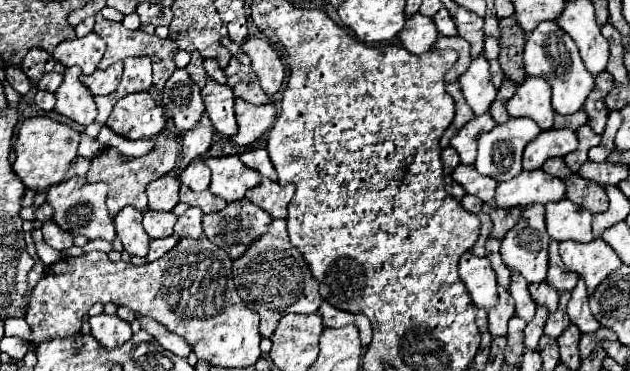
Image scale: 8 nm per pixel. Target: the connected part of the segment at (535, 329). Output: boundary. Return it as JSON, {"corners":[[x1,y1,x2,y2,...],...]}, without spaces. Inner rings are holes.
{"corners":[[537,307,537,313,533,317,531,323,527,323,523,335,525,335,525,347,527,349,535,349,541,335,543,335,543,325,545,325,545,319,547,319,547,309,545,307]]}

